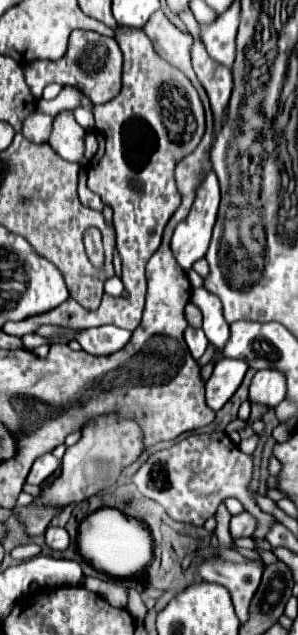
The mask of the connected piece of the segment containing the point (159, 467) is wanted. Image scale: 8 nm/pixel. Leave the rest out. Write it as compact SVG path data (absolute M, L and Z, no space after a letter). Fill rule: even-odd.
M210 433L210 435L190 435L188 439L182 439L180 443L172 445L170 449L162 449L136 471L132 477L132 483L138 487L138 491L160 503L166 513L182 523L190 525L204 525L218 509L222 499L236 497L242 501L244 509L256 517L258 529L254 531L254 539L266 539L270 527L278 521L274 515L264 513L254 495L248 491L248 483L252 479L252 455L244 455L226 433Z

